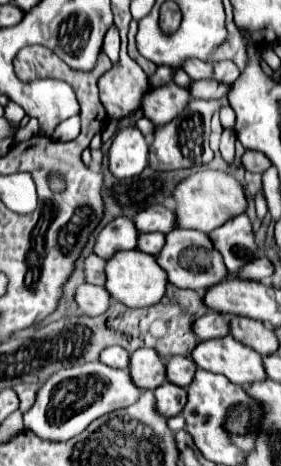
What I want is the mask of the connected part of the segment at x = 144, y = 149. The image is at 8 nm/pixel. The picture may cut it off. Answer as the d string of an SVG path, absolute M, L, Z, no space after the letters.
M138 128L120 130L108 150L110 172L116 178L138 176L148 166L148 150L150 144Z

